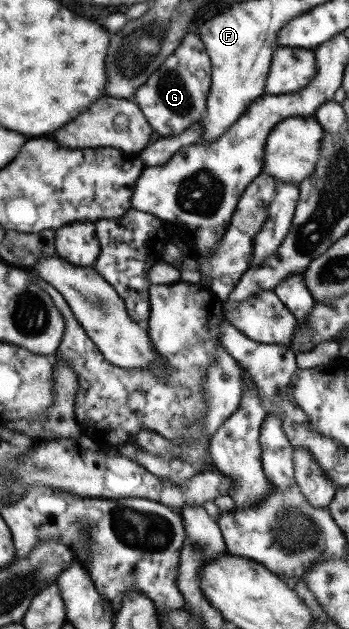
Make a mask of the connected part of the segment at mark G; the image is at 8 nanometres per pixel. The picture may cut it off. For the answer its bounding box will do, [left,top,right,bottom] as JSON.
[132,31,211,137]

